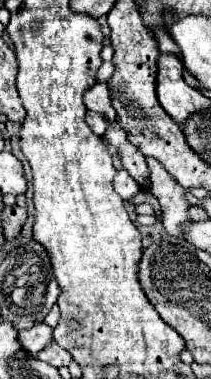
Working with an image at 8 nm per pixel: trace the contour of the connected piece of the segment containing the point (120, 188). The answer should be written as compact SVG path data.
M119 169L115 179L113 179L113 185L115 185L115 191L121 195L121 199L133 199L137 193L139 193L139 185L135 183L135 179L125 171L125 169Z

